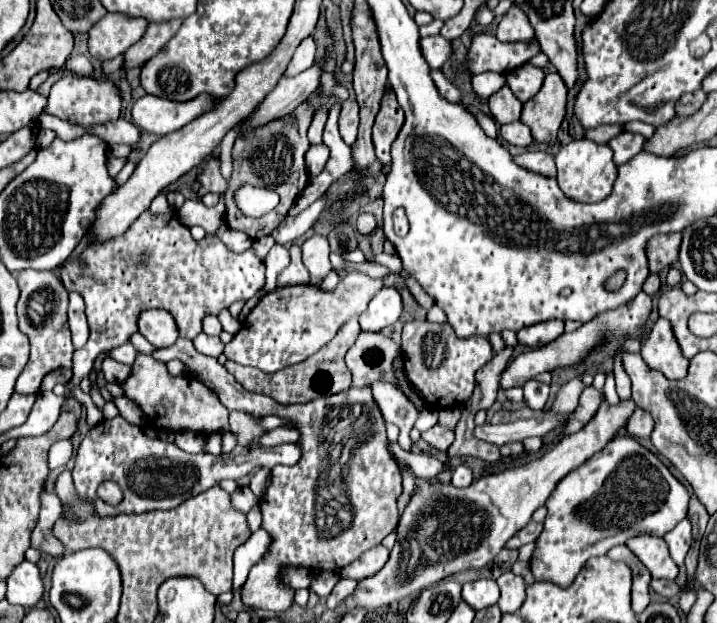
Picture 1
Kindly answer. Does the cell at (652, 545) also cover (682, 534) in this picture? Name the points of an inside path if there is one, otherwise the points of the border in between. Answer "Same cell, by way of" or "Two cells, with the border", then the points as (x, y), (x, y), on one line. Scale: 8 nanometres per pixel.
Two cells, with the border (664, 537), (664, 540), (666, 541), (666, 544), (669, 548), (670, 556), (679, 567)

